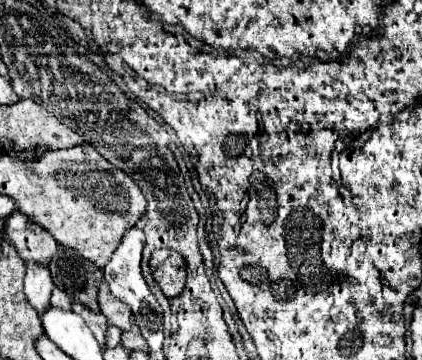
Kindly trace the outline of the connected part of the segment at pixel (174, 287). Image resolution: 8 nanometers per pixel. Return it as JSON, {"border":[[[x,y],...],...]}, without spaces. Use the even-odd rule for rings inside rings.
{"border":[[[170,248],[154,250],[150,258],[152,274],[168,298],[174,298],[184,290],[184,280],[188,272],[186,266],[188,264],[184,264],[184,256],[180,256],[176,250]]]}

